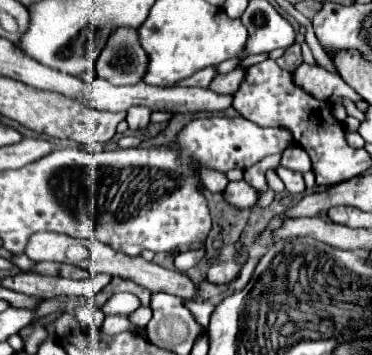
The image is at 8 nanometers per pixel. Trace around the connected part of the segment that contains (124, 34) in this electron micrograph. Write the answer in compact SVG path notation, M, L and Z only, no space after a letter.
M120 26L108 34L106 46L96 60L96 72L112 84L138 84L146 76L148 62L138 30Z

